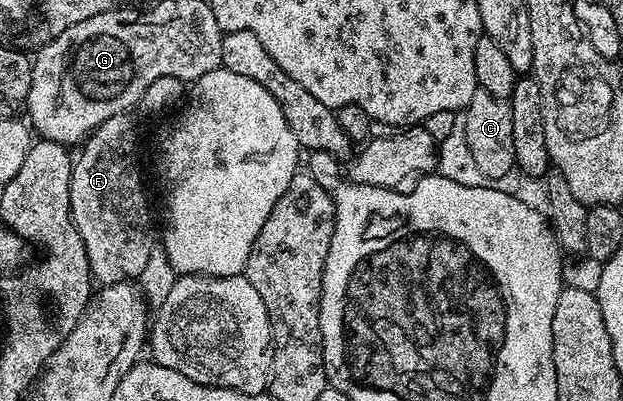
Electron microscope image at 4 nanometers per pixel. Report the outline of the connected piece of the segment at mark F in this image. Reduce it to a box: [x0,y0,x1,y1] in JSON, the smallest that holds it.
[71,113,157,285]

